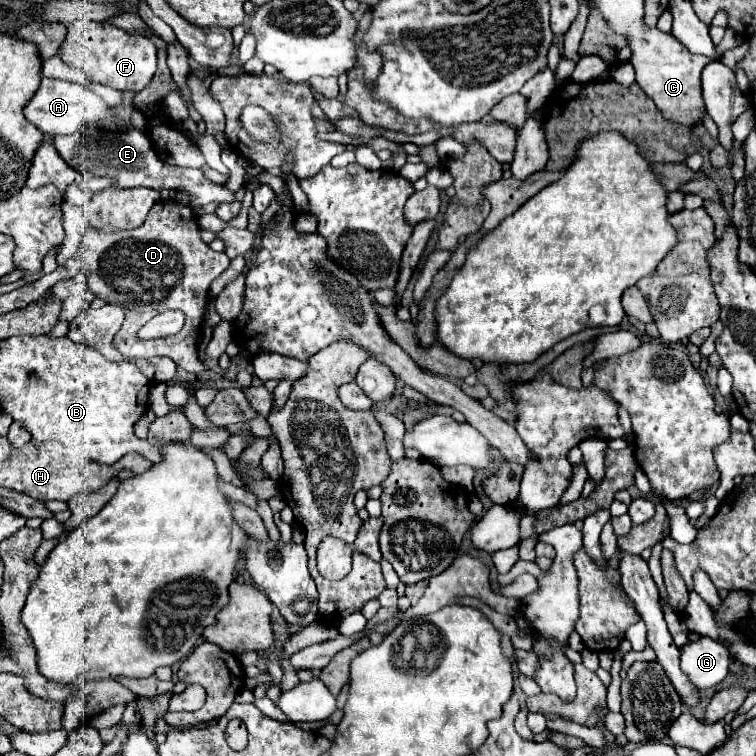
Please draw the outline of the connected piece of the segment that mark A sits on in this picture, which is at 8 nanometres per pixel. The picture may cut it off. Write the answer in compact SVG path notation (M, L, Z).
M42 78L38 92L30 100L30 104L26 104L24 114L28 122L32 122L40 132L48 136L74 134L74 122L78 122L78 130L82 130L84 126L92 126L92 124L100 126L102 120L114 118L114 110L88 86L68 80L56 80L56 78Z

